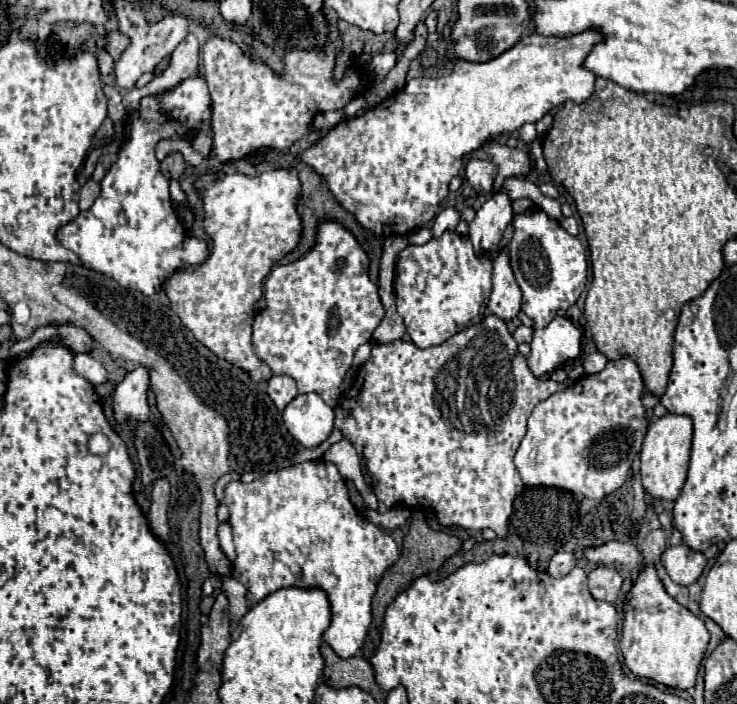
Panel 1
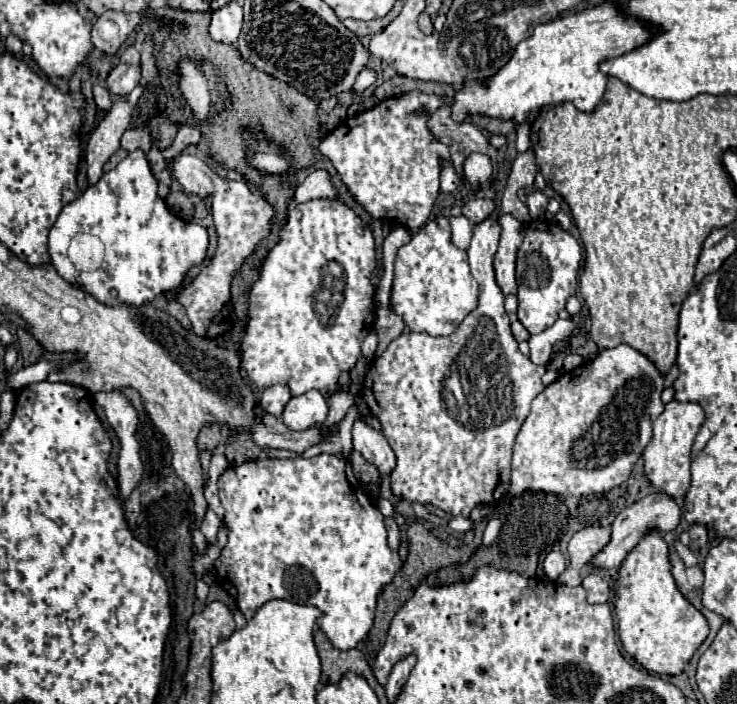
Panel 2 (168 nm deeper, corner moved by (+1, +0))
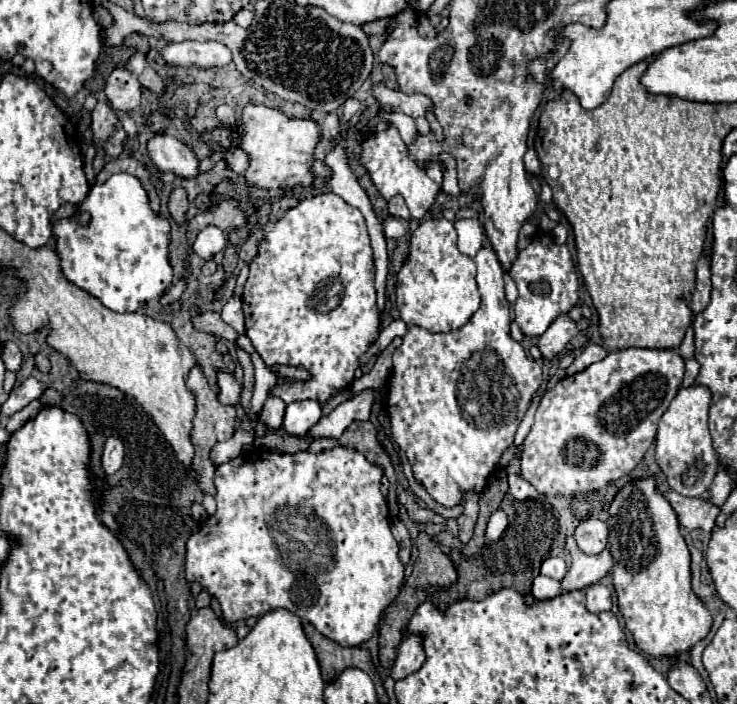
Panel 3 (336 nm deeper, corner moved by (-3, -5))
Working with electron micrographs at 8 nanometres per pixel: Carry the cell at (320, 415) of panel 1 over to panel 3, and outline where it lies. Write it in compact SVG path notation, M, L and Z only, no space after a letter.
M316 399L294 401L286 407L284 415L284 429L288 435L304 435L312 425L322 419L322 407Z

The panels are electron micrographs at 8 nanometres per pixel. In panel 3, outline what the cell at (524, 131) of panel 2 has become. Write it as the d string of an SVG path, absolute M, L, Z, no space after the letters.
M530 147L524 155L524 165L526 165L526 171L532 173L532 175L540 175L542 173L542 167L540 167L540 161L538 161L538 155L536 151Z

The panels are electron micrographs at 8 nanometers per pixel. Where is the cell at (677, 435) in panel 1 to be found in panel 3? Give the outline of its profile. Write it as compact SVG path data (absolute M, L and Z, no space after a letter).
M702 385L680 389L658 425L656 463L660 465L670 489L678 491L684 497L702 497L702 493L708 491L714 475L720 469L708 433L710 397L710 389Z

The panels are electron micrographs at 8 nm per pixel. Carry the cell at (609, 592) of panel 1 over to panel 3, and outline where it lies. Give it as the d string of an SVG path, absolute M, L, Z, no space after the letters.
M594 583L590 587L584 589L586 591L586 607L592 611L592 613L600 613L600 611L610 611L610 605L612 605L612 595L608 591L606 585L602 583Z

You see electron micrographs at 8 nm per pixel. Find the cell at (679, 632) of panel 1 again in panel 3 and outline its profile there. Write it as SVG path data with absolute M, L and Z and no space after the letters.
M654 477L634 481L618 491L610 505L608 527L608 543L614 555L614 591L624 625L640 651L674 661L674 655L688 653L708 635L712 615L690 589L690 553L674 509L664 495L656 493Z

